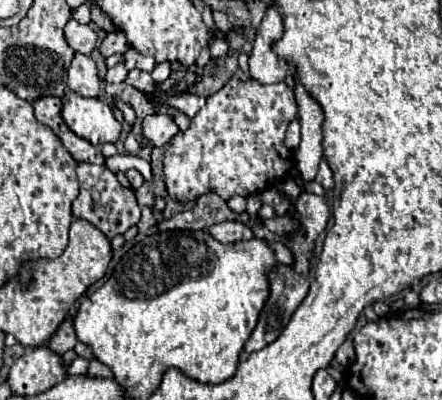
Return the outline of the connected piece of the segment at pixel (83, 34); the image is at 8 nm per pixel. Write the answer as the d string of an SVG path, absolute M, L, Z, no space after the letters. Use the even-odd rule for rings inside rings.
M70 19L64 27L64 37L68 41L68 45L82 55L90 55L96 47L96 33L90 25L80 25L78 21Z

